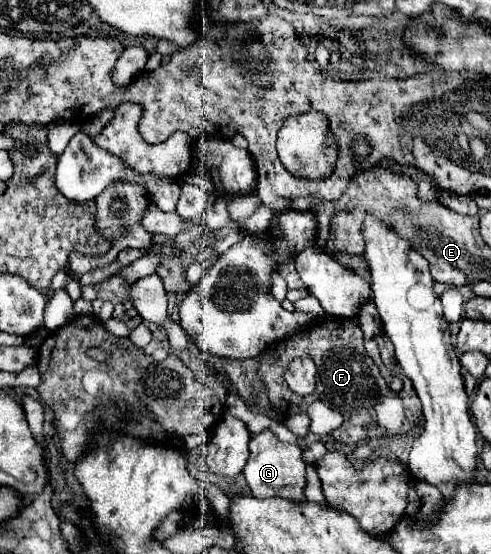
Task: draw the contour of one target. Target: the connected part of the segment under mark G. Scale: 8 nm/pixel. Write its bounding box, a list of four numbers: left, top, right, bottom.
[244,430,306,504]

